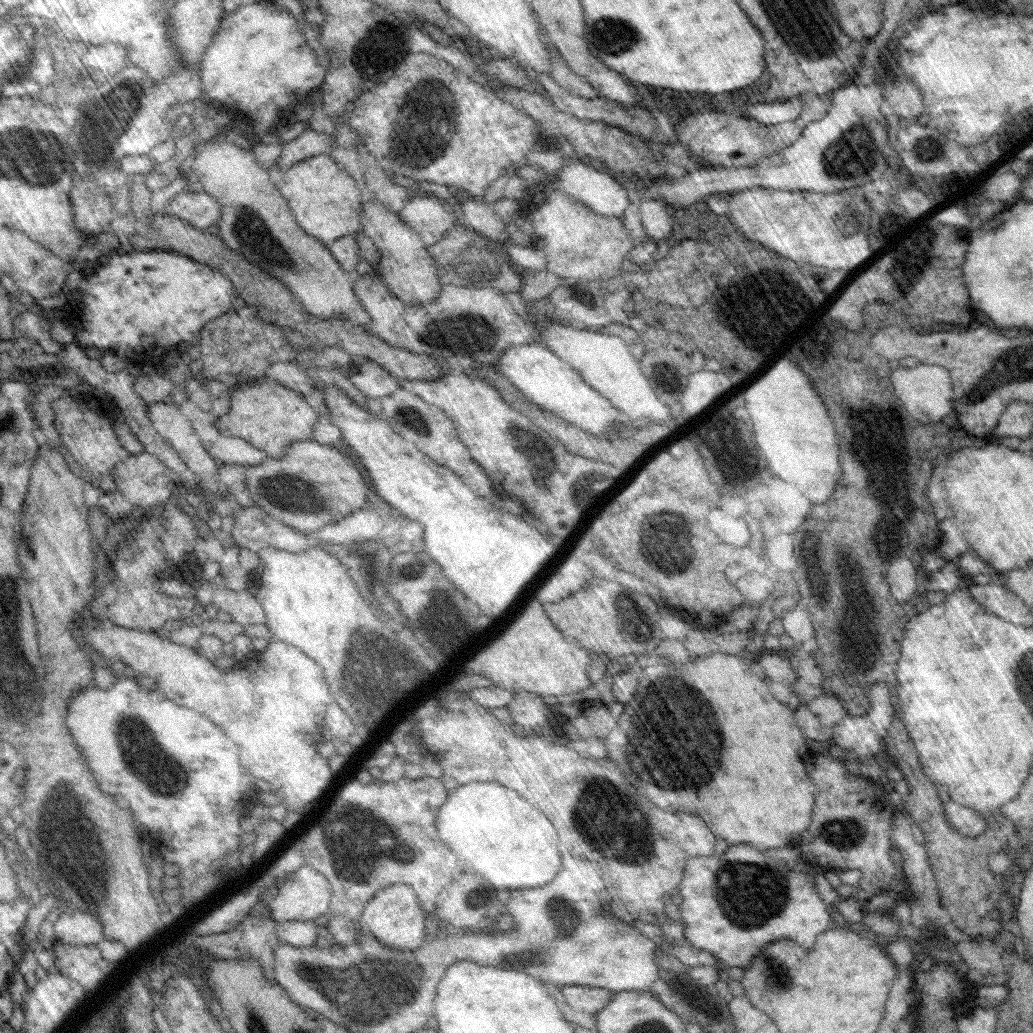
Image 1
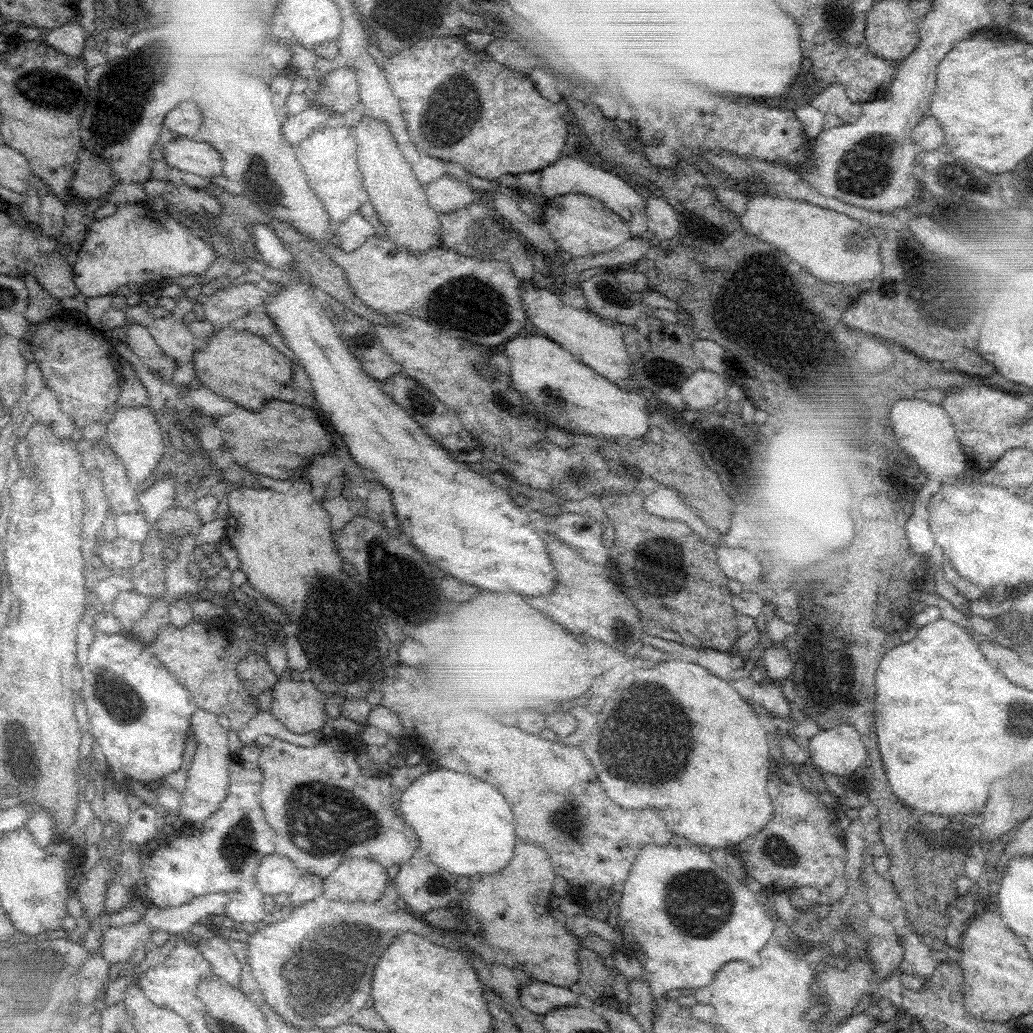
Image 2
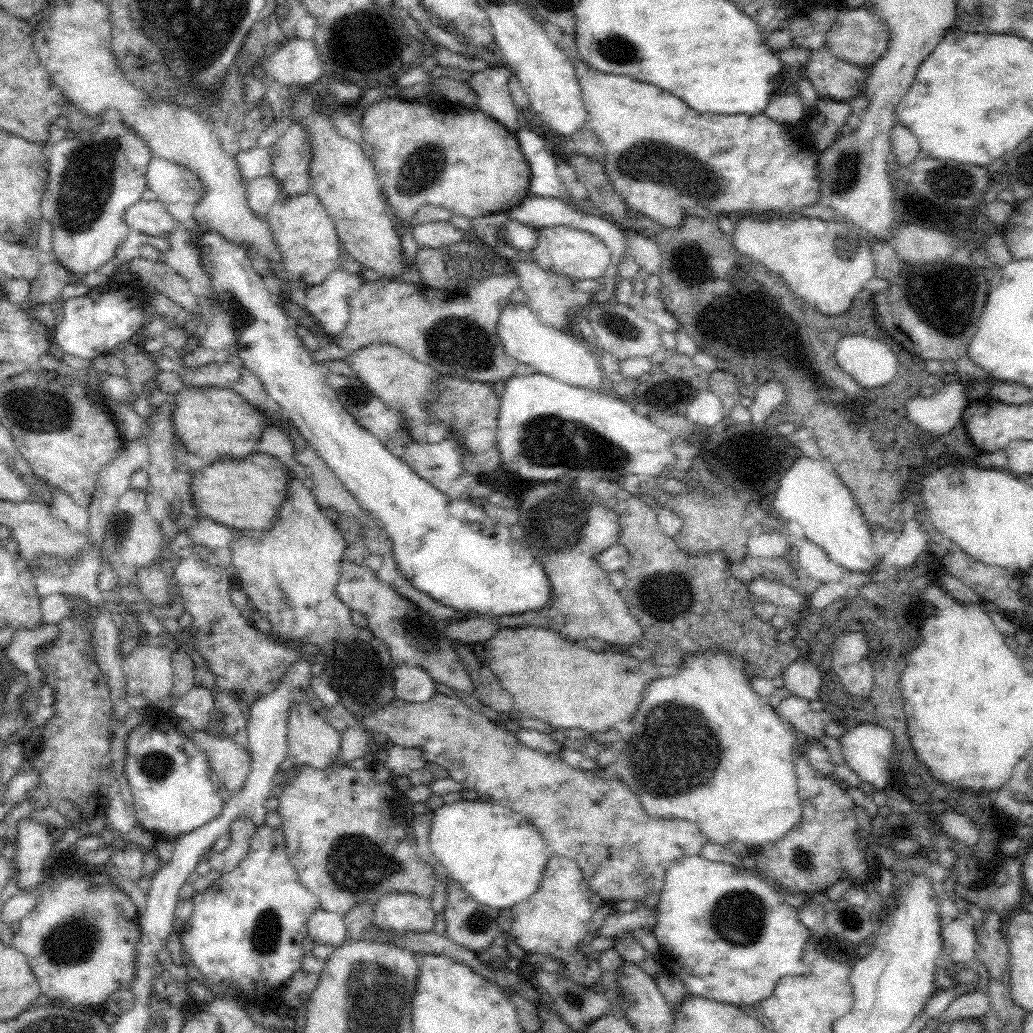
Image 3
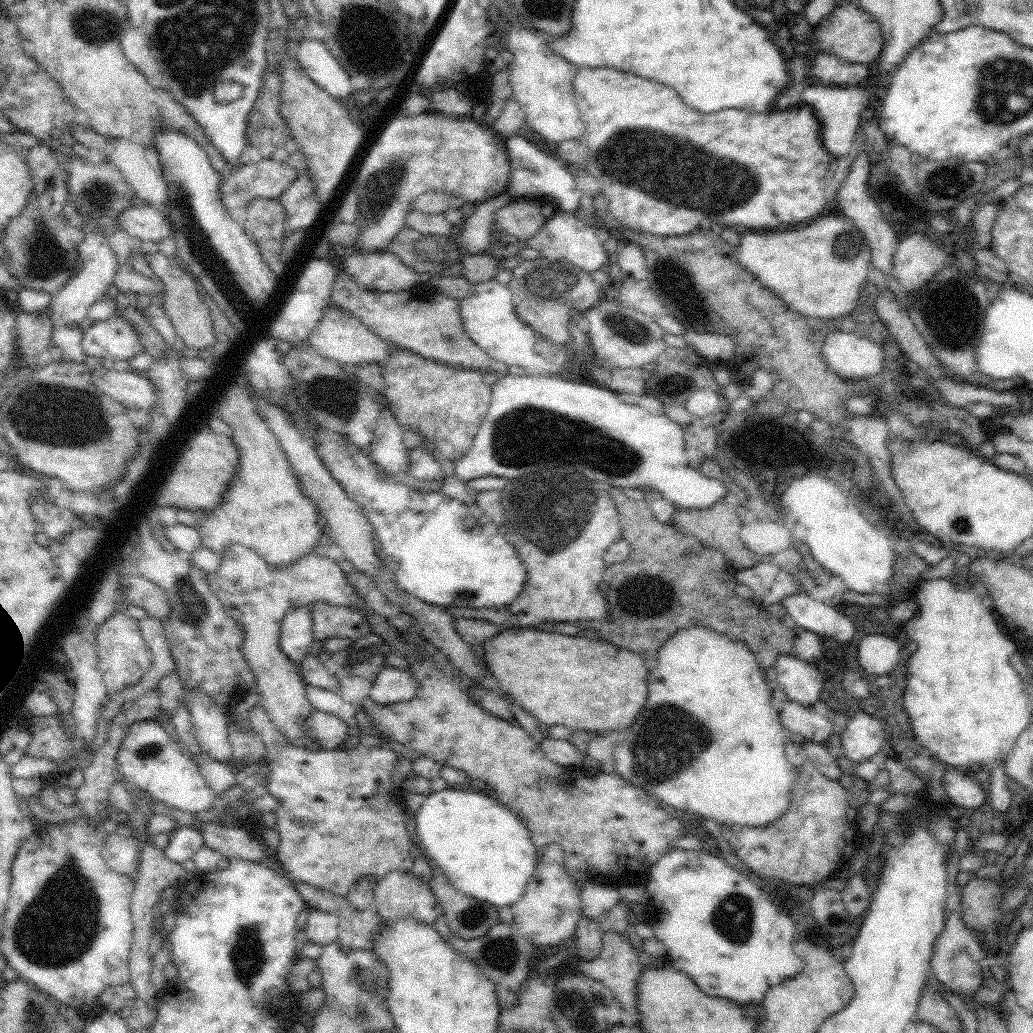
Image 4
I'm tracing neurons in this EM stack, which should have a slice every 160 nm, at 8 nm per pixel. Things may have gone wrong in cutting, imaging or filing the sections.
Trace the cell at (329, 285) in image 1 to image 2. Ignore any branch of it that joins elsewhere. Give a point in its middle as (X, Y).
(238, 118)

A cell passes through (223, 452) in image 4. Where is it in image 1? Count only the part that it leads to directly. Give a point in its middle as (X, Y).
(316, 484)

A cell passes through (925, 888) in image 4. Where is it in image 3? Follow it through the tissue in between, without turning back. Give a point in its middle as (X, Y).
(890, 985)

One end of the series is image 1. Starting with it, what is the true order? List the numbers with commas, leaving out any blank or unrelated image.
1, 2, 3, 4

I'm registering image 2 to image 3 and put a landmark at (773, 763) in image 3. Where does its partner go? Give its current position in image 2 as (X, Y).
(743, 751)

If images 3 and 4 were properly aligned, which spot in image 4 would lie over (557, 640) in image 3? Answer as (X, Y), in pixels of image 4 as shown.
(551, 637)

